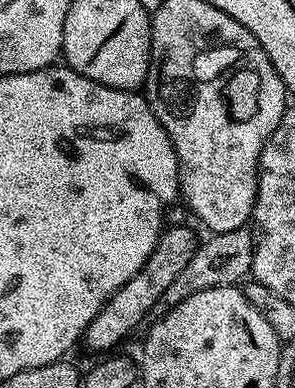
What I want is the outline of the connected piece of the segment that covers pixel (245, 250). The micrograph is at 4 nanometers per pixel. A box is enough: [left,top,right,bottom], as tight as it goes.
[153,227,255,318]

